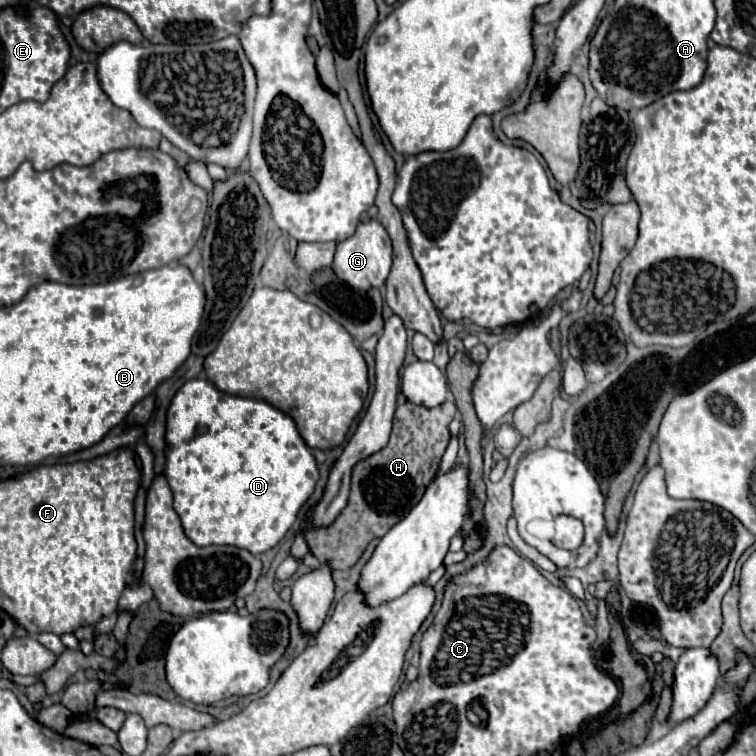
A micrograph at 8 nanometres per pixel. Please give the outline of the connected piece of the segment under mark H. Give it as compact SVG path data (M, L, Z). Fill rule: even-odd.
M451 399L435 409L427 409L411 401L401 401L397 405L393 433L387 447L353 467L349 503L339 519L327 529L303 529L311 553L321 563L329 563L333 569L351 569L371 539L383 537L415 507L415 503L419 503L429 481L433 481L439 471L441 457L451 439L449 423L455 413L457 407Z

